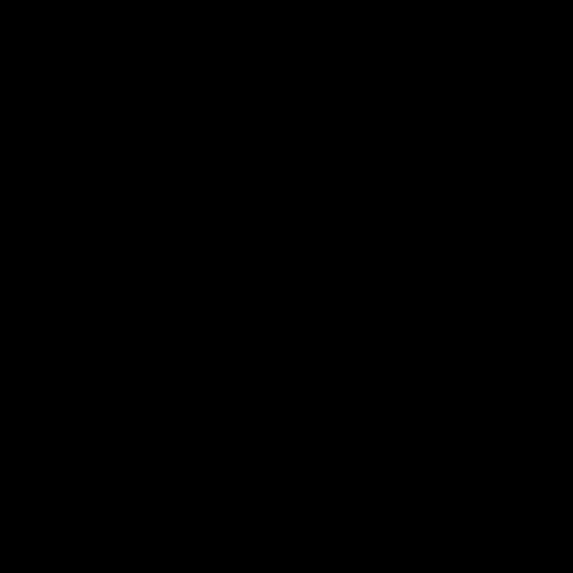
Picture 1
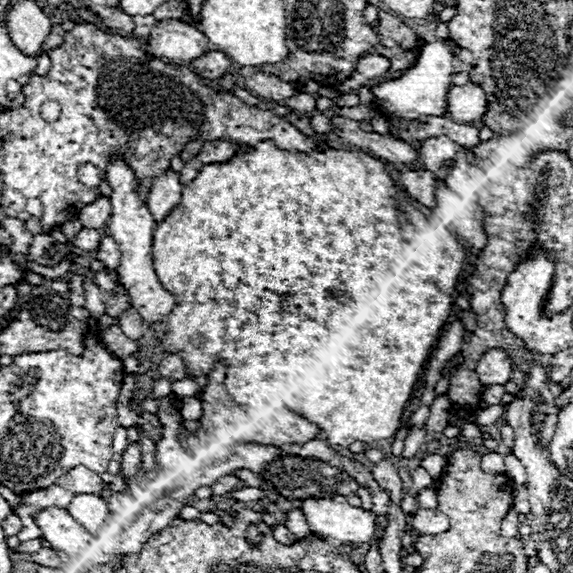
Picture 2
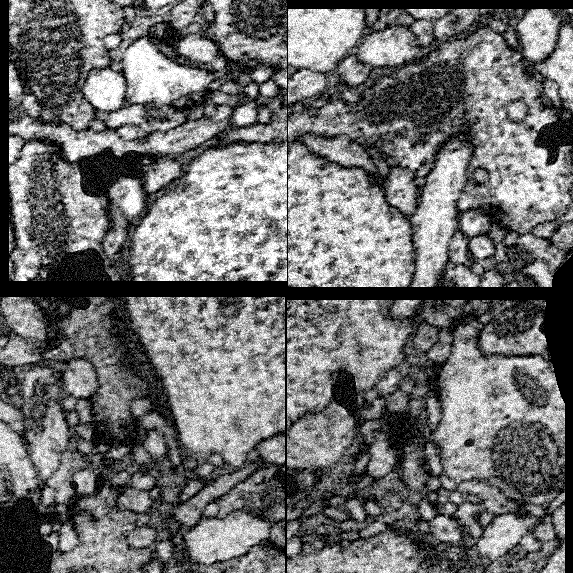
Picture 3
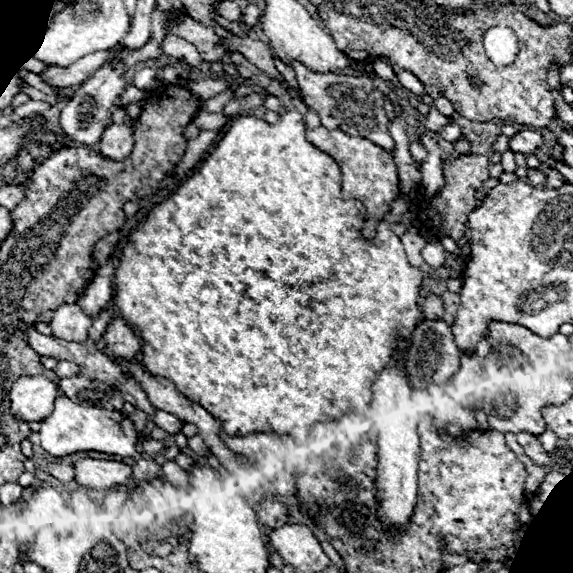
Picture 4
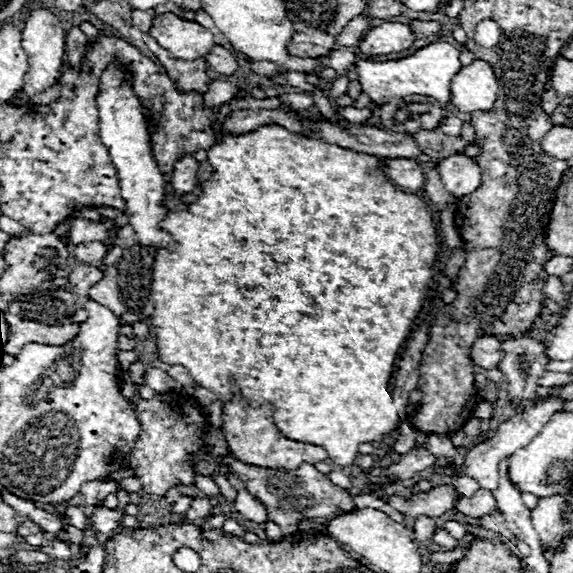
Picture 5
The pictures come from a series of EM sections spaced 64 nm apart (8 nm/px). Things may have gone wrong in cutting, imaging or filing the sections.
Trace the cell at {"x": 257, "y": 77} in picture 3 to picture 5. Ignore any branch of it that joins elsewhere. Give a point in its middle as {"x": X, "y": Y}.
{"x": 253, "y": 14}

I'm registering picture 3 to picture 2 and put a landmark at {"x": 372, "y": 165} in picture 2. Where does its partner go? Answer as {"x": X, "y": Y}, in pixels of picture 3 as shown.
{"x": 202, "y": 153}

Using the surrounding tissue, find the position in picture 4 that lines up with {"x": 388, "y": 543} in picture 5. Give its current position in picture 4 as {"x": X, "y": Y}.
{"x": 280, "y": 23}

